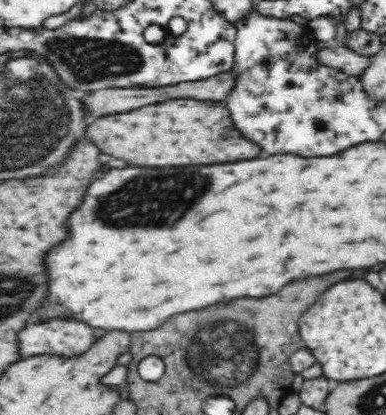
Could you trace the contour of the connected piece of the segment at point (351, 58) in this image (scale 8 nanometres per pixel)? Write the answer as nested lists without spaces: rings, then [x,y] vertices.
[[[320,45],[316,53],[316,62],[326,67],[339,69],[346,75],[358,76],[364,67],[370,65],[370,58],[360,55],[345,45]]]

